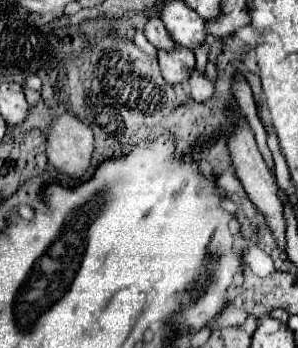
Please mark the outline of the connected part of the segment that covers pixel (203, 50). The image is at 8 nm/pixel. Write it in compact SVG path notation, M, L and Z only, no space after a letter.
M205 41L202 45L195 49L195 59L196 59L196 69L200 71L200 73L205 74L205 67L208 61L208 51L209 44Z

